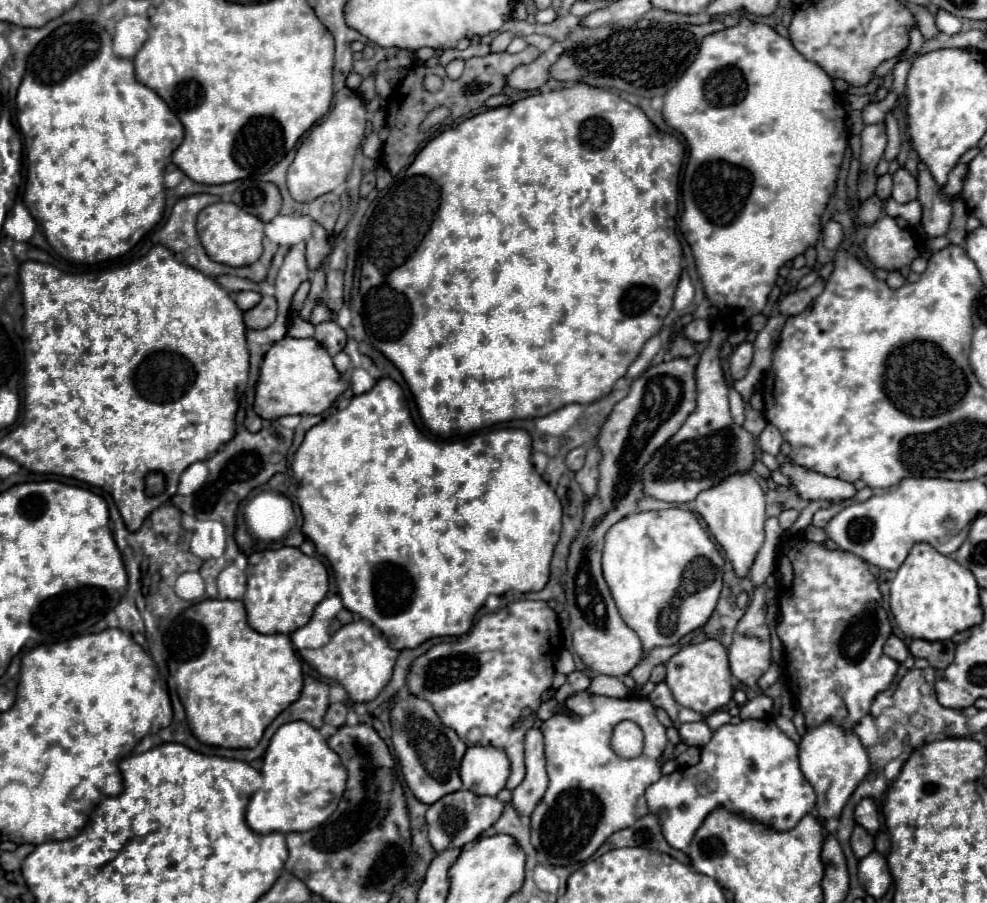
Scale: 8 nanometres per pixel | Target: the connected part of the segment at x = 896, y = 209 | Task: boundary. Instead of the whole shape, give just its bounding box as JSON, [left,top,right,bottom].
[886,198,922,224]

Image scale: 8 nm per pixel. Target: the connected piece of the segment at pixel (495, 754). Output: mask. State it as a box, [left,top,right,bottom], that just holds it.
[460,746,510,796]

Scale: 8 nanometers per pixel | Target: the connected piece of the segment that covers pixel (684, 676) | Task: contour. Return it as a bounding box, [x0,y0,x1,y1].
[666,638,732,716]

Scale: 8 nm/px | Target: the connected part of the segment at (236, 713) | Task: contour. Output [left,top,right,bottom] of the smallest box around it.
[164,600,303,748]

